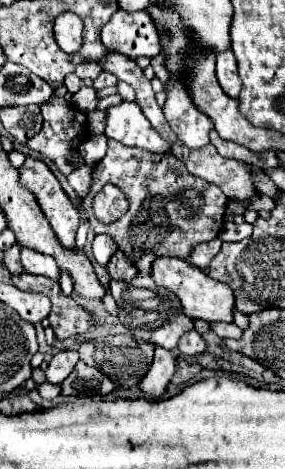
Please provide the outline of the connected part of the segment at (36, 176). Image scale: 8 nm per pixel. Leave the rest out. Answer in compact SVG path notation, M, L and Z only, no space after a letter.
M27 156L25 164L19 168L19 174L21 184L37 196L37 202L47 216L51 228L55 230L59 242L65 248L75 250L75 234L81 218L75 204L63 192L59 180L53 176L49 166L43 160Z

